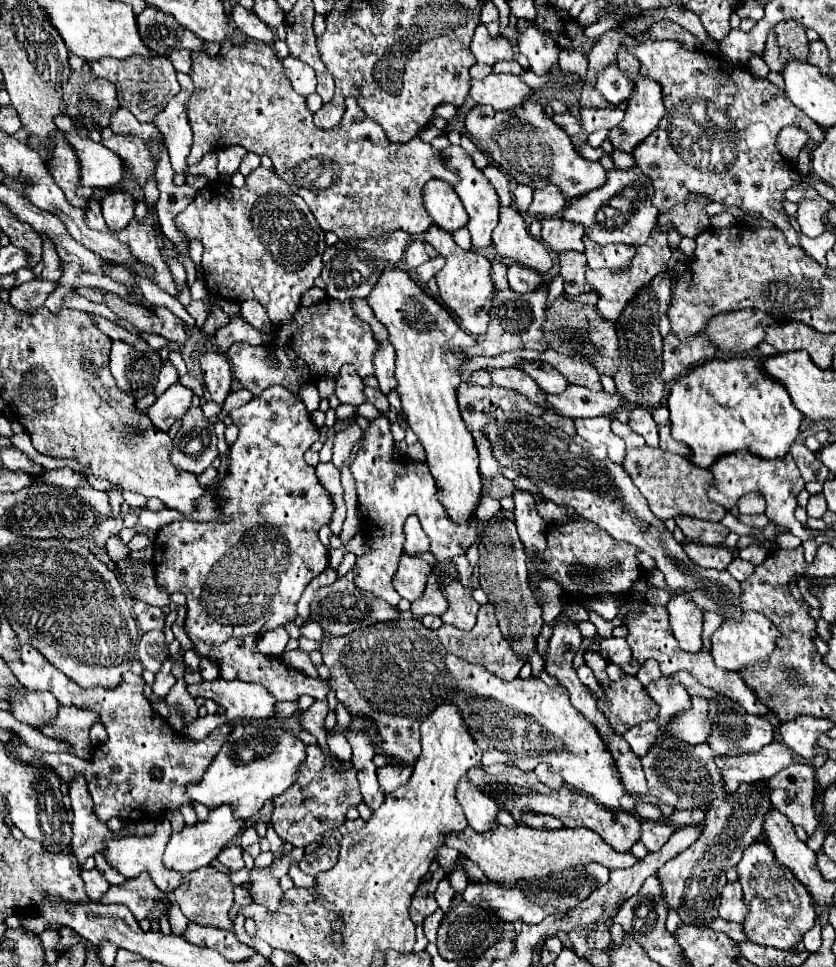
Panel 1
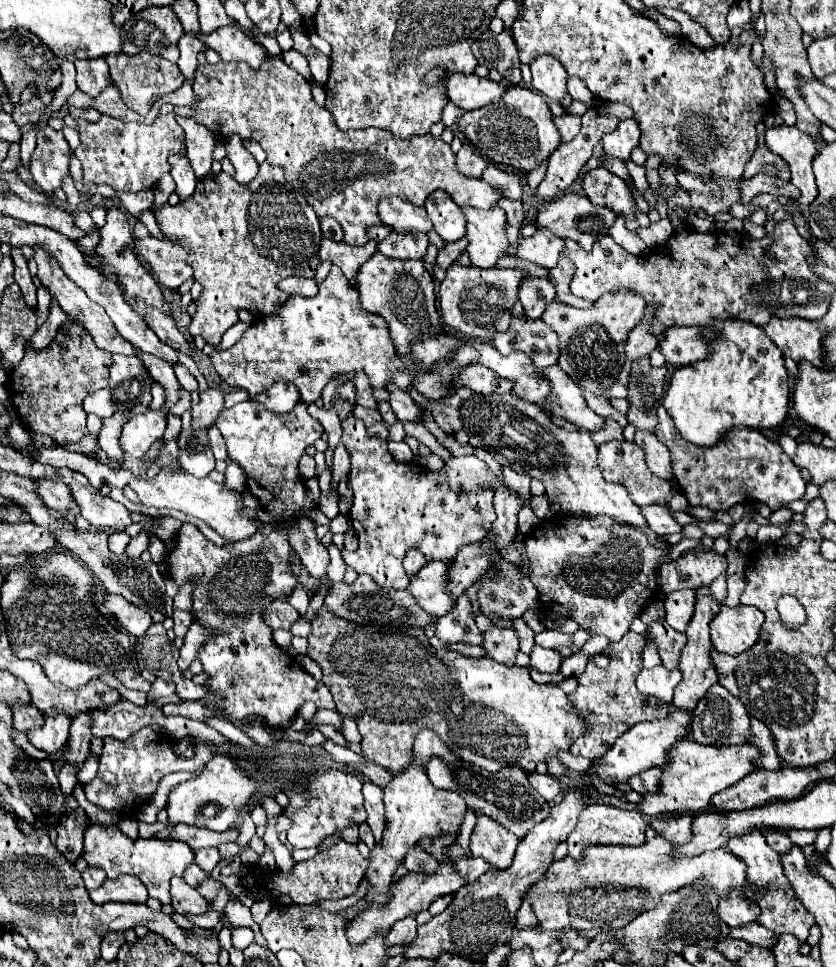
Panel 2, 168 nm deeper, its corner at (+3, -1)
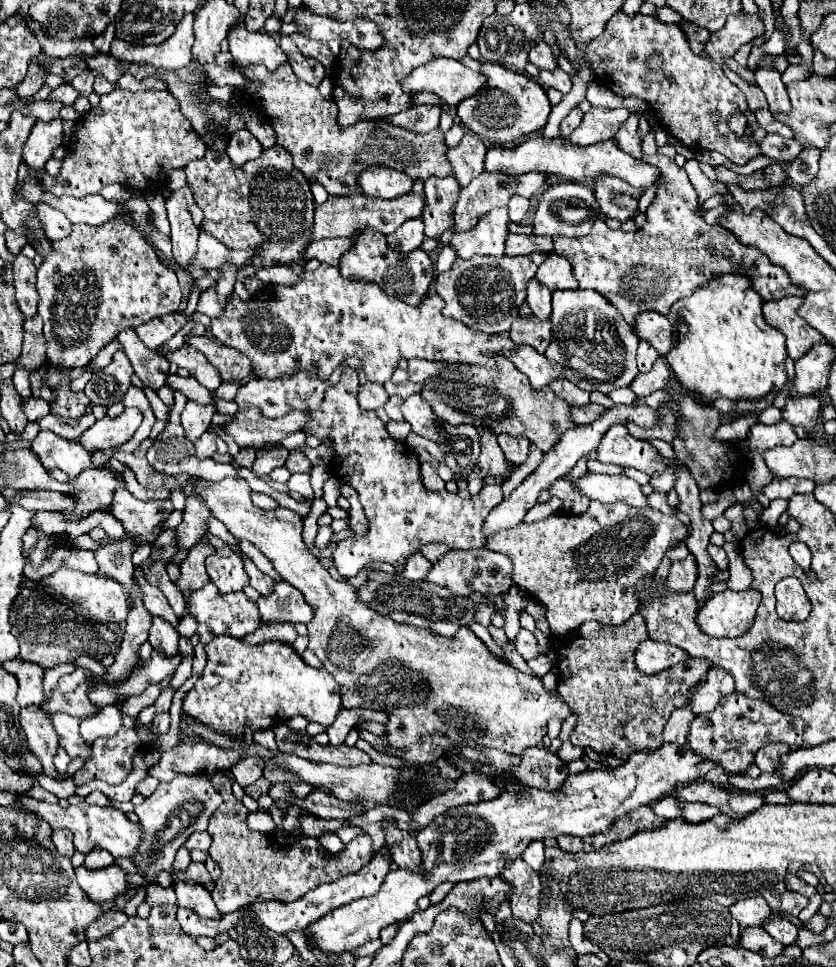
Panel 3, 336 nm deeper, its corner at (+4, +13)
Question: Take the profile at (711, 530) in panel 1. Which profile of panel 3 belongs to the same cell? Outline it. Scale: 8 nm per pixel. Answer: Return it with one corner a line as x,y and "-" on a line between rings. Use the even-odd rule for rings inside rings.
586,474
574,484
590,500
598,502
624,502
634,508
648,506
648,496
642,494
638,482
628,476
604,476
604,474

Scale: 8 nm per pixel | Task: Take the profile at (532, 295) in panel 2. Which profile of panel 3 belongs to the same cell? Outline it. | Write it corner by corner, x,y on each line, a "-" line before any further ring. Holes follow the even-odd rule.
532,278
532,282
528,282
526,292
528,292
526,302
532,308
532,314
542,318
542,320
550,318
550,312
552,312
552,308
550,308
550,294
552,292
548,288
540,286
540,282
536,282
536,278

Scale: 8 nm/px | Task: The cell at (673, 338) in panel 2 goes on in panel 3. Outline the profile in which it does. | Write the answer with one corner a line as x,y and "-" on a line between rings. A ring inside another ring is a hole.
640,312
634,328
640,338
646,338
658,350
660,356
666,356
676,342
674,328
664,314
660,316
656,312

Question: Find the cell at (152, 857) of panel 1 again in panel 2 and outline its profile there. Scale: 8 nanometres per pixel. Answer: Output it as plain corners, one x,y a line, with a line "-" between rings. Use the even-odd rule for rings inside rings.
183,878
171,880
171,896
173,896
173,910
177,914
197,916
209,910
209,902
193,886
189,886

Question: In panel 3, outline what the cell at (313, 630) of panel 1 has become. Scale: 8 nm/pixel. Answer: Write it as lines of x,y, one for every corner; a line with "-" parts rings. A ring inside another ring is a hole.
276,582
270,596
258,598
258,608
262,614
262,622
288,620
292,624
308,624
312,620
312,610
306,604
304,596
288,582

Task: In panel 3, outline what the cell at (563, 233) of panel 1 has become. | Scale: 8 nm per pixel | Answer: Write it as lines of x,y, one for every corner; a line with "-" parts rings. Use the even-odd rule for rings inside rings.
508,234
506,254
508,256
526,256
532,252
552,252
552,238
536,234

